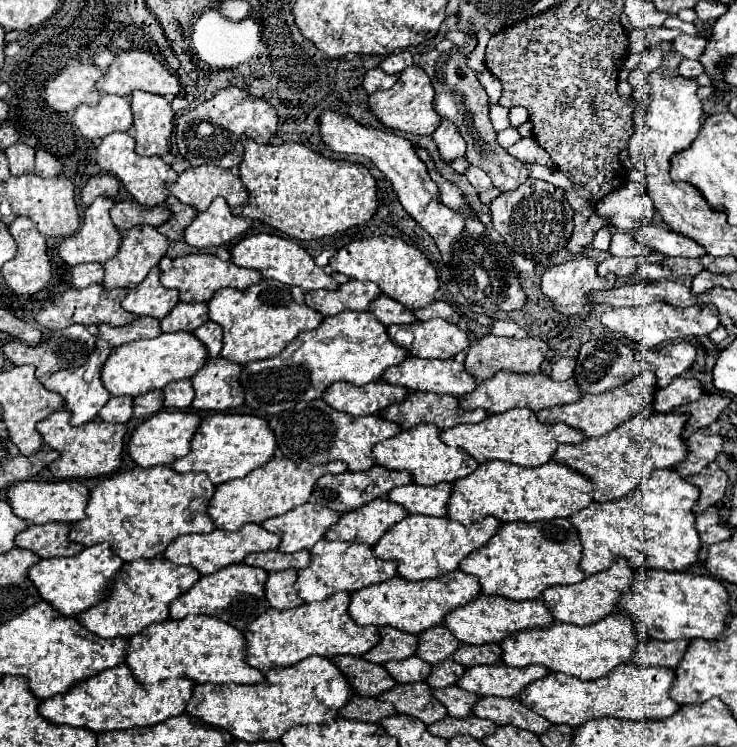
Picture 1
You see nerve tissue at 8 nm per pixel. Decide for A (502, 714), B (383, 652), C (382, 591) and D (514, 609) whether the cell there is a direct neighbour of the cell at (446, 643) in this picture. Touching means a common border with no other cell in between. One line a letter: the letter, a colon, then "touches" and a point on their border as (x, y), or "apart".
A: apart
B: touches (418, 645)
C: touches (430, 627)
D: touches (452, 633)

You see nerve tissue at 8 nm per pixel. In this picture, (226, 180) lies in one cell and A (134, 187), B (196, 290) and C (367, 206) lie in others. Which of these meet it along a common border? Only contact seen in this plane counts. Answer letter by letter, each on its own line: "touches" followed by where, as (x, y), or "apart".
A: touches (169, 182)
B: apart
C: touches (244, 187)

